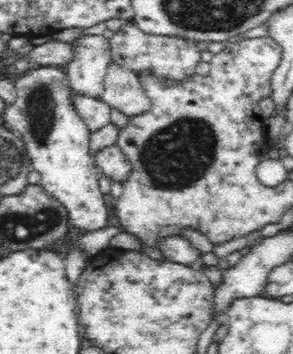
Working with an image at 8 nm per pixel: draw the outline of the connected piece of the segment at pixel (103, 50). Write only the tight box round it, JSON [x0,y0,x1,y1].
[60,35,113,98]

